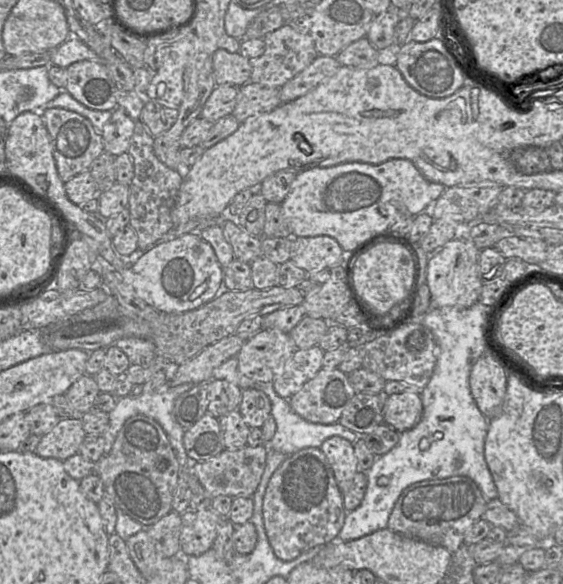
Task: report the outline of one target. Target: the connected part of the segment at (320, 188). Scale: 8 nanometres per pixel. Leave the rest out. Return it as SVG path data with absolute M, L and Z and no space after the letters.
M394 158L379 164L347 162L331 167L315 167L300 171L280 204L292 237L329 236L334 238L345 252L363 249L388 230L397 219L414 218L429 210L446 189L423 176L413 162Z

